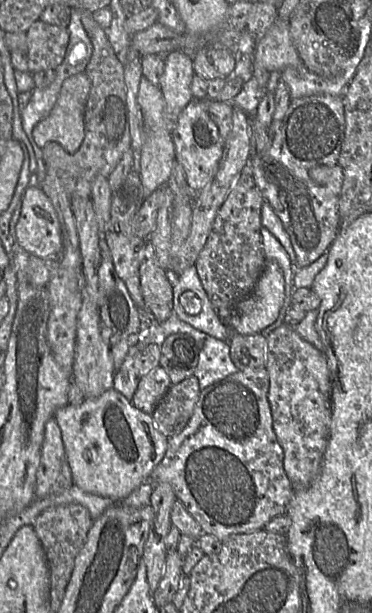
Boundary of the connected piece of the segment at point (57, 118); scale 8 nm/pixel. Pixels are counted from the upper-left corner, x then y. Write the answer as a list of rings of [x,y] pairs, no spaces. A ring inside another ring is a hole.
[[[84,72],[64,80],[50,114],[33,129],[34,142],[40,148],[43,148],[49,142],[57,142],[69,154],[74,154],[79,149],[84,139],[84,111],[90,86],[90,79]]]

